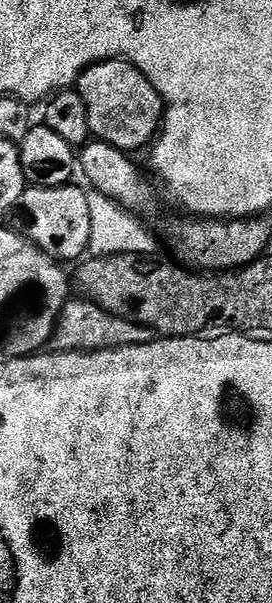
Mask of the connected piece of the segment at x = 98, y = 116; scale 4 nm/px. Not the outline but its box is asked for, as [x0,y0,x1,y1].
[74,58,164,152]

